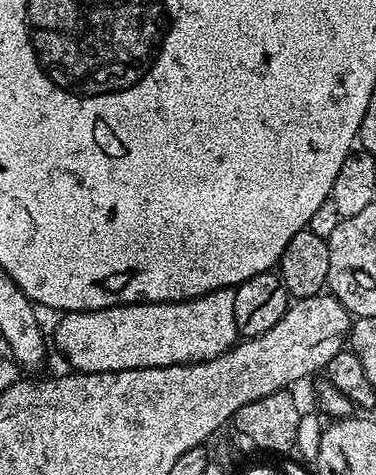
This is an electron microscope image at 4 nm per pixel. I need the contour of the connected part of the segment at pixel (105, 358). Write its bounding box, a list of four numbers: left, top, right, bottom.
[52,289,239,374]

